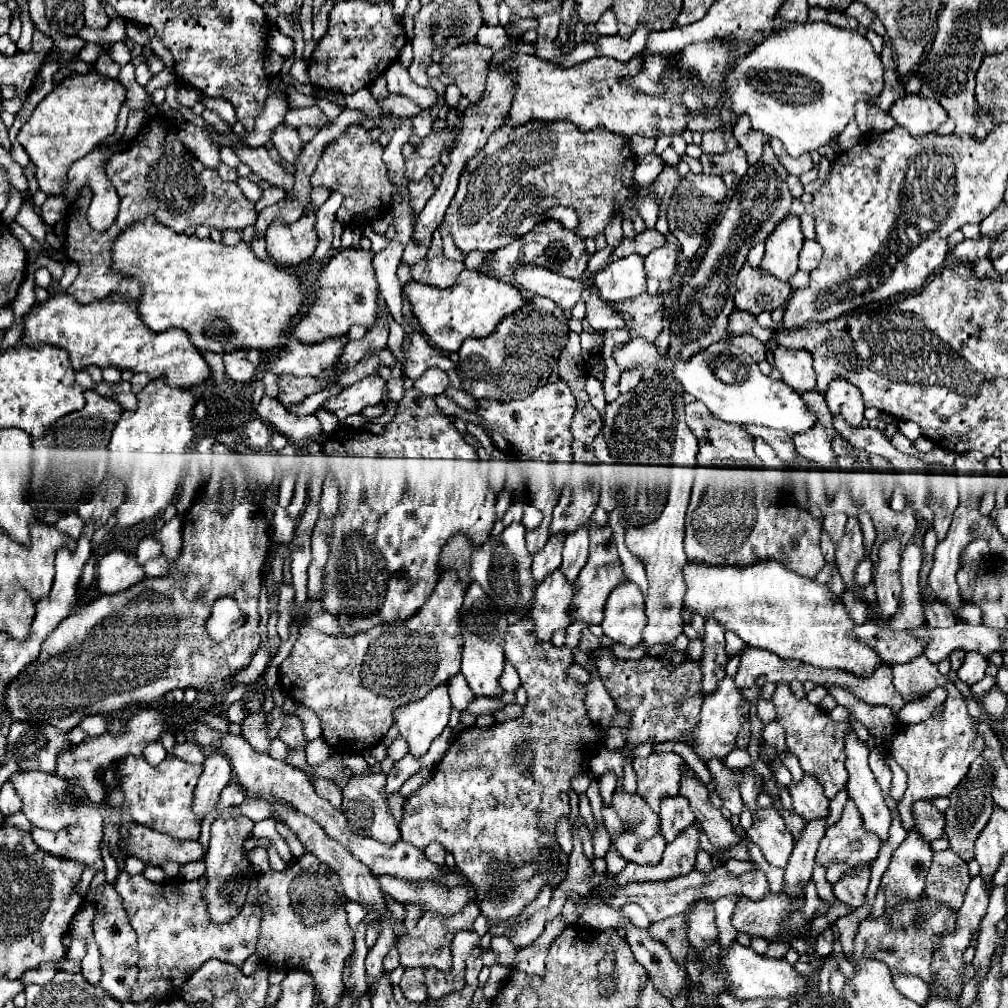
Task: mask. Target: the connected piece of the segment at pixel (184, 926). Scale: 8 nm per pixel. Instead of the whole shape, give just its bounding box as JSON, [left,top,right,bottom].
[115,864,261,1004]

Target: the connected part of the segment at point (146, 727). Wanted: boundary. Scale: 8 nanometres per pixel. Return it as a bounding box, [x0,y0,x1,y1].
[55,708,169,804]

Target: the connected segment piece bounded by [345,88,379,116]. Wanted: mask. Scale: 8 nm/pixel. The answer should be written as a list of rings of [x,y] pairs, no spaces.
[[[359,90],[355,92],[353,96],[345,96],[345,102],[349,108],[359,108],[363,112],[367,112],[367,116],[371,114],[379,114],[379,106],[377,106],[377,100],[369,94],[369,90]]]

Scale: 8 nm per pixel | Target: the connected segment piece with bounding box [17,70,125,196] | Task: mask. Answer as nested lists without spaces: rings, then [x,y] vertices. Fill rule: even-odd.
[[[89,70],[89,74],[67,76],[59,88],[55,88],[37,104],[31,118],[19,130],[17,140],[37,168],[35,178],[41,192],[47,196],[59,196],[65,192],[69,166],[75,160],[87,156],[97,144],[115,132],[117,114],[123,100],[125,88],[117,80]]]

